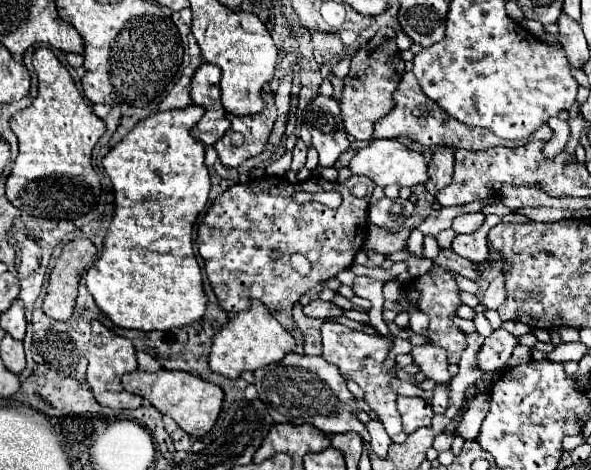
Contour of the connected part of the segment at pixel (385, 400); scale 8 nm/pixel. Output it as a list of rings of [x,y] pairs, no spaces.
[[[324,322],[320,330],[322,330],[322,348],[324,348],[322,358],[330,364],[336,364],[344,380],[354,380],[362,388],[364,400],[368,402],[372,412],[378,416],[378,420],[384,424],[388,436],[402,432],[402,420],[396,410],[398,394],[392,392],[392,388],[390,388],[390,382],[394,378],[398,378],[398,374],[396,374],[396,368],[392,368],[392,370],[384,368],[384,360],[388,358],[388,352],[392,350],[394,342],[386,340],[380,334],[370,336],[366,332],[342,326],[338,322]]]

